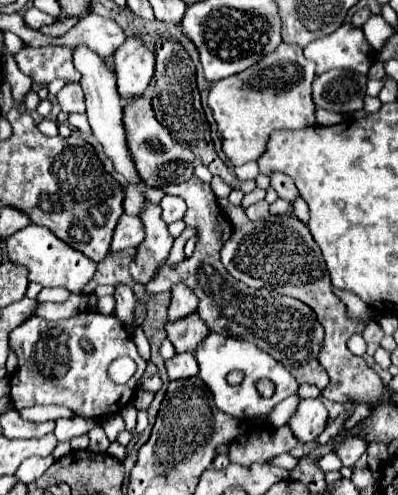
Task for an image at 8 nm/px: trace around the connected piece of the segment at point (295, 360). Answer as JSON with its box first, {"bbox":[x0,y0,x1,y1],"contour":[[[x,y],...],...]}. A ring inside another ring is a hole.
{"bbox":[147,176,329,390],"contour":[[[193,176],[193,180],[167,185],[162,189],[165,194],[181,196],[185,200],[187,214],[183,222],[197,230],[197,246],[193,256],[183,260],[179,266],[163,266],[163,270],[149,282],[147,290],[157,296],[161,292],[169,292],[171,286],[175,286],[177,282],[189,286],[199,298],[201,320],[211,332],[225,334],[229,338],[241,338],[255,344],[259,350],[265,350],[275,360],[279,360],[299,384],[315,384],[319,390],[323,390],[329,384],[325,368],[317,362],[317,354],[321,352],[323,342],[323,326],[317,322],[313,310],[291,296],[281,296],[269,290],[259,292],[249,286],[243,286],[241,282],[231,280],[231,274],[225,268],[219,268],[219,252],[223,242],[231,236],[232,227],[230,222],[221,216],[217,198],[209,184]]]}

